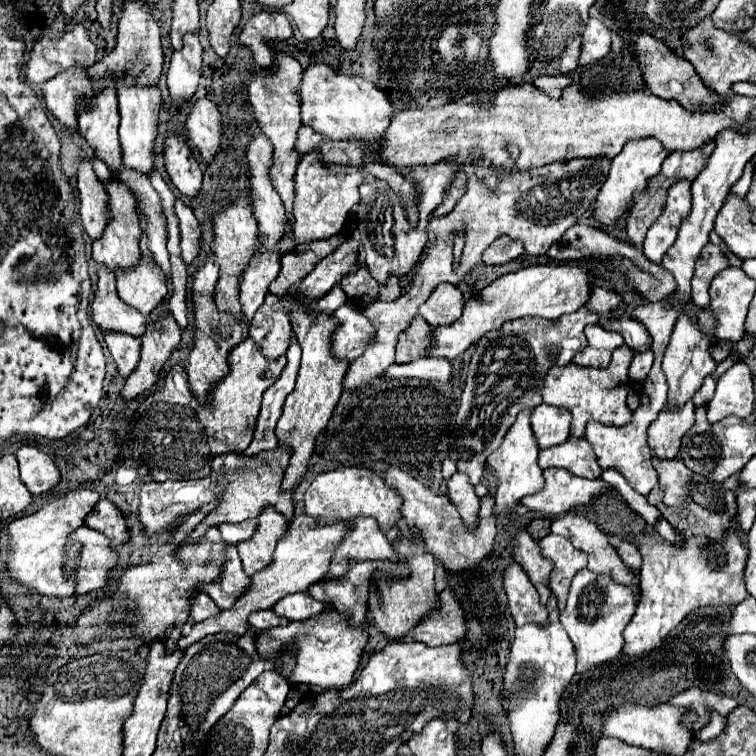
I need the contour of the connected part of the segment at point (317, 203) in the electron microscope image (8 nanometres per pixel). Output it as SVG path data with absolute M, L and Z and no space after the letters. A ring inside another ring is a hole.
M316 152L306 154L296 172L296 200L294 200L296 224L294 228L288 226L286 238L280 242L282 254L288 252L288 248L294 248L296 244L324 240L340 234L344 224L348 222L352 206L356 206L356 202L360 200L358 192L360 184L364 184L362 170L336 170L336 166L328 170L328 166L320 162L320 154Z

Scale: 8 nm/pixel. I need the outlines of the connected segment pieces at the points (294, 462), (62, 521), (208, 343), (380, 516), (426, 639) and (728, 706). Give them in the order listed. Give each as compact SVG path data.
M296 300L296 306L292 306L292 314L290 314L292 328L296 330L294 334L302 348L302 362L300 362L300 372L296 378L296 388L292 394L288 394L284 412L276 426L278 442L294 450L290 464L286 468L286 474L284 474L282 490L290 490L300 484L306 472L308 460L314 452L316 438L320 432L324 432L340 400L342 380L350 363L346 359L332 358L332 330L336 330L336 318L332 318L332 314L328 314L328 318L308 318L308 310L312 310L312 304L302 304L300 300Z
M78 488L74 492L68 492L62 500L54 500L48 506L40 508L36 514L30 514L28 518L16 518L8 528L12 544L8 556L10 578L36 588L44 596L58 596L58 598L74 596L76 578L66 576L64 568L68 558L80 556L80 542L72 542L68 536L72 534L72 530L84 526L86 516L92 512L98 500L100 500L98 492Z
M210 260L198 268L196 278L194 278L194 318L196 318L196 344L188 360L188 384L192 386L194 396L200 402L208 402L210 388L224 376L228 376L228 354L232 352L234 346L244 342L248 338L248 324L236 322L232 314L224 314L218 310L214 302L214 292L216 292L216 282L218 282L218 266L212 264Z
M338 466L334 472L326 472L316 476L306 492L306 514L308 516L334 516L338 520L354 518L354 516L370 516L378 522L384 534L396 526L402 518L402 496L384 484L384 478L366 466Z
M440 592L440 610L434 616L426 618L422 624L418 624L410 634L416 642L424 642L428 646L454 644L458 640L464 640L468 634L466 614L454 592Z
M690 688L690 690L674 696L670 702L686 706L686 708L694 708L694 714L696 714L694 732L696 734L710 722L710 712L716 710L722 716L728 716L738 706L738 702L734 698L728 698L728 696L722 696L716 692L696 690L696 688Z

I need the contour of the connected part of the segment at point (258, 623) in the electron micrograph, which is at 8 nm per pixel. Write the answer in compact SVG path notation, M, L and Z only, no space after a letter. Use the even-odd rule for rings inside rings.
M260 610L260 612L254 612L248 618L248 624L256 630L268 630L268 628L274 628L274 626L284 626L284 624L288 624L288 620L276 616L272 610Z

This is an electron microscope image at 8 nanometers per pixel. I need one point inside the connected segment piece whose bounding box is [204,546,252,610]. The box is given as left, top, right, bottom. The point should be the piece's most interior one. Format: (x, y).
(233, 583)

